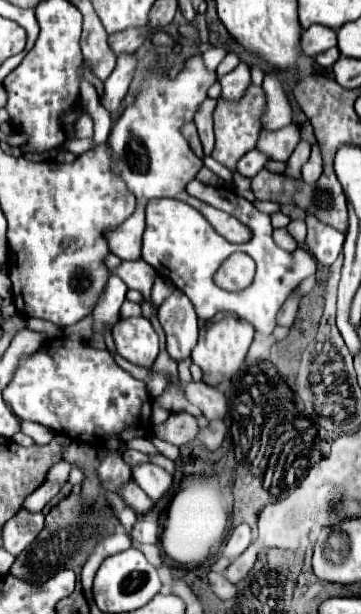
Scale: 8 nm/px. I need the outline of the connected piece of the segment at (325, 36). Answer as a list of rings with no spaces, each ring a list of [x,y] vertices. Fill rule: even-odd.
[[[314,24],[300,34],[300,48],[306,56],[316,56],[332,46],[336,46],[336,32],[332,28]]]

